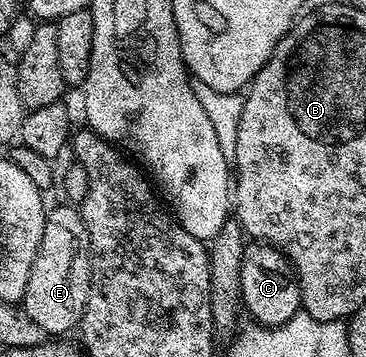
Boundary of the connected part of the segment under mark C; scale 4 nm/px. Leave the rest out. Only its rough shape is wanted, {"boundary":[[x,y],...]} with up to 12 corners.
{"boundary":[[265,241],[245,244],[241,306],[255,324],[299,314],[290,260]]}

